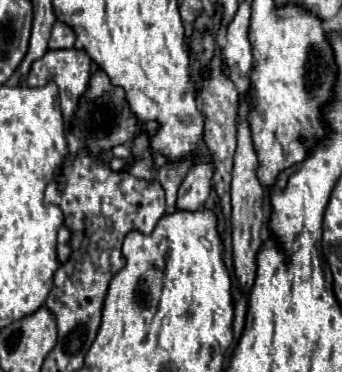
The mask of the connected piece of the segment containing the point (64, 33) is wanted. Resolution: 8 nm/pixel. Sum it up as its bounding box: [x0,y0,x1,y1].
[48,22,76,48]

